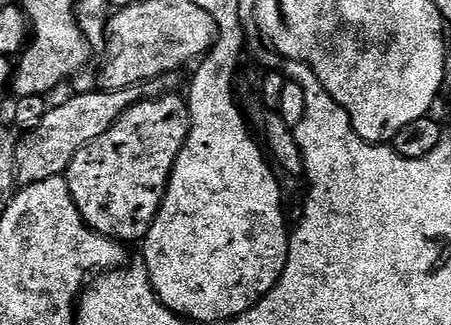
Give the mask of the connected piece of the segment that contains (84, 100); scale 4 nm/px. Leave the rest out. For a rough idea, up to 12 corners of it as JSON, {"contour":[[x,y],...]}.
{"contour":[[169,74],[49,107],[16,145],[21,185],[64,176],[130,106],[177,91]]}

